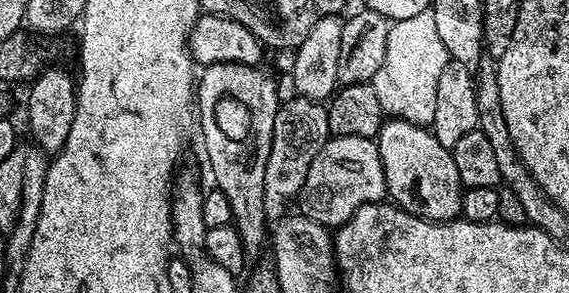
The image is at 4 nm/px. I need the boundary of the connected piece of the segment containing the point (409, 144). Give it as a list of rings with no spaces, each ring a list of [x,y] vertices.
[[[388,119],[377,137],[381,162],[385,170],[387,196],[398,207],[425,220],[446,222],[461,213],[465,191],[451,149],[437,142],[434,132],[404,120]]]

